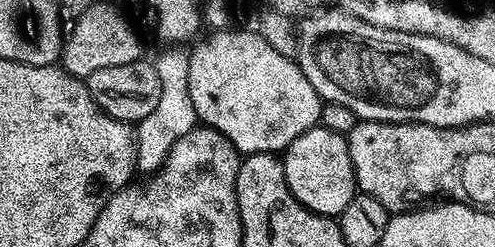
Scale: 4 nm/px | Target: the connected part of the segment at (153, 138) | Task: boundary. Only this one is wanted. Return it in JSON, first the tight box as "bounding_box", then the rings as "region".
{"bounding_box":[135,47,198,175],"region":[[[169,47],[166,53],[161,53],[155,58],[157,74],[161,90],[159,91],[159,103],[155,103],[155,111],[147,115],[136,126],[135,140],[137,142],[137,164],[142,174],[148,175],[161,165],[162,160],[169,153],[171,147],[187,131],[191,131],[198,124],[197,112],[191,103],[191,91],[189,90],[189,53],[181,50],[181,47]]]}

